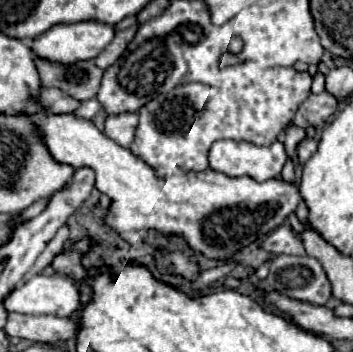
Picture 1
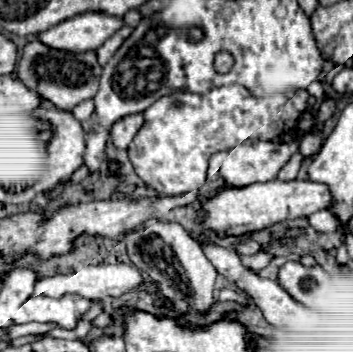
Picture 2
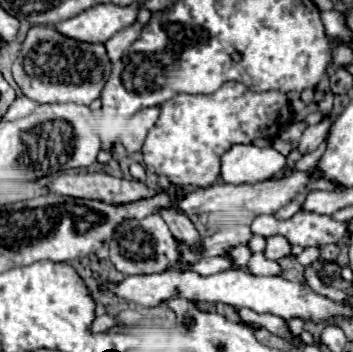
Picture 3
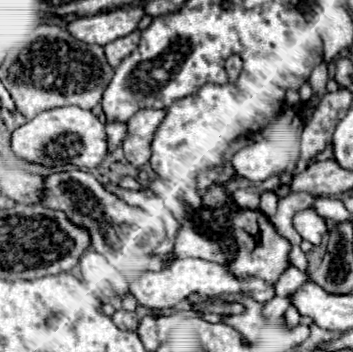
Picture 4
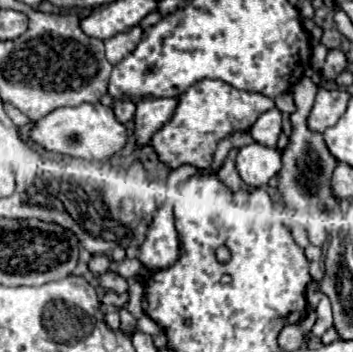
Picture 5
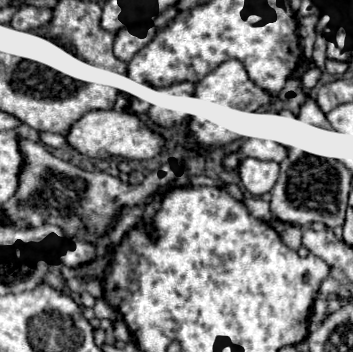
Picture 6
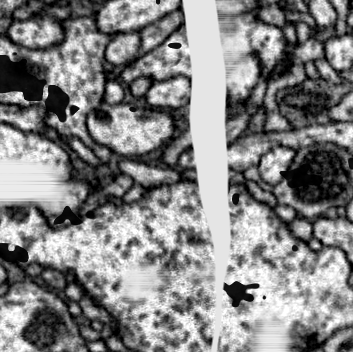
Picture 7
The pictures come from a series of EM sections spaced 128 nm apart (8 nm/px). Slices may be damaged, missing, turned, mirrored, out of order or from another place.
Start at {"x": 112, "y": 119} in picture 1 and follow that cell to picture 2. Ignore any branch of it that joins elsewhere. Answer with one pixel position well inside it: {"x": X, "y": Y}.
{"x": 123, "y": 132}

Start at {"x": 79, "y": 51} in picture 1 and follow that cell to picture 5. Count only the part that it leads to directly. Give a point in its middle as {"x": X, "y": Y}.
{"x": 109, "y": 21}

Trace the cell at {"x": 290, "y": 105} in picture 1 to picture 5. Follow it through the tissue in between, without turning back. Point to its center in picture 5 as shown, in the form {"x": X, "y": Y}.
{"x": 210, "y": 110}

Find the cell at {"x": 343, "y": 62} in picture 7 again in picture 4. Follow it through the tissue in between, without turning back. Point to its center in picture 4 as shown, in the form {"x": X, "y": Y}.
{"x": 344, "y": 70}

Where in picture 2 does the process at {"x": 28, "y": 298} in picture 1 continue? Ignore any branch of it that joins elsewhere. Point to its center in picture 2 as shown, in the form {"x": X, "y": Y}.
{"x": 93, "y": 282}

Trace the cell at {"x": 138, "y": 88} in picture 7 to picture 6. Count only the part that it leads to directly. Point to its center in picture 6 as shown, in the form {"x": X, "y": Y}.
{"x": 140, "y": 105}

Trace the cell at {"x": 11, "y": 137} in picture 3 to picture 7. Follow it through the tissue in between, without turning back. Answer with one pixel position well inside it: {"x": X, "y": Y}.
{"x": 128, "y": 131}

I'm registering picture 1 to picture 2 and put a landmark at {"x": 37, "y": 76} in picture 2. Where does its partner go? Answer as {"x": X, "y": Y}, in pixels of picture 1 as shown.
{"x": 40, "y": 80}

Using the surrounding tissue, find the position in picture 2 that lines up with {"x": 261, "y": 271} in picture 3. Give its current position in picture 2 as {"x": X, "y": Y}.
{"x": 267, "y": 266}

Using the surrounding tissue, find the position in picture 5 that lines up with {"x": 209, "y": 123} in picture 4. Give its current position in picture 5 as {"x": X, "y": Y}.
{"x": 206, "y": 117}

